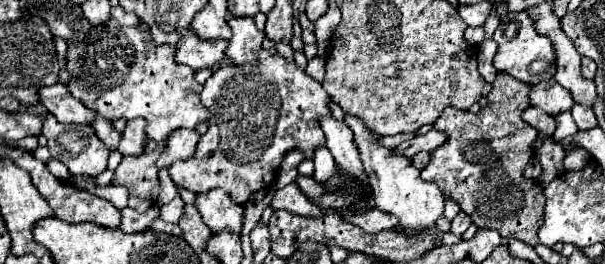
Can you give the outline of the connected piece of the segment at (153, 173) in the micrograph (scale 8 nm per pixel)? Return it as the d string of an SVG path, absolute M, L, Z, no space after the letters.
M151 142L143 146L139 156L123 156L115 170L113 184L129 188L129 206L145 212L157 204L161 184L157 178L157 158L161 156L165 142Z

